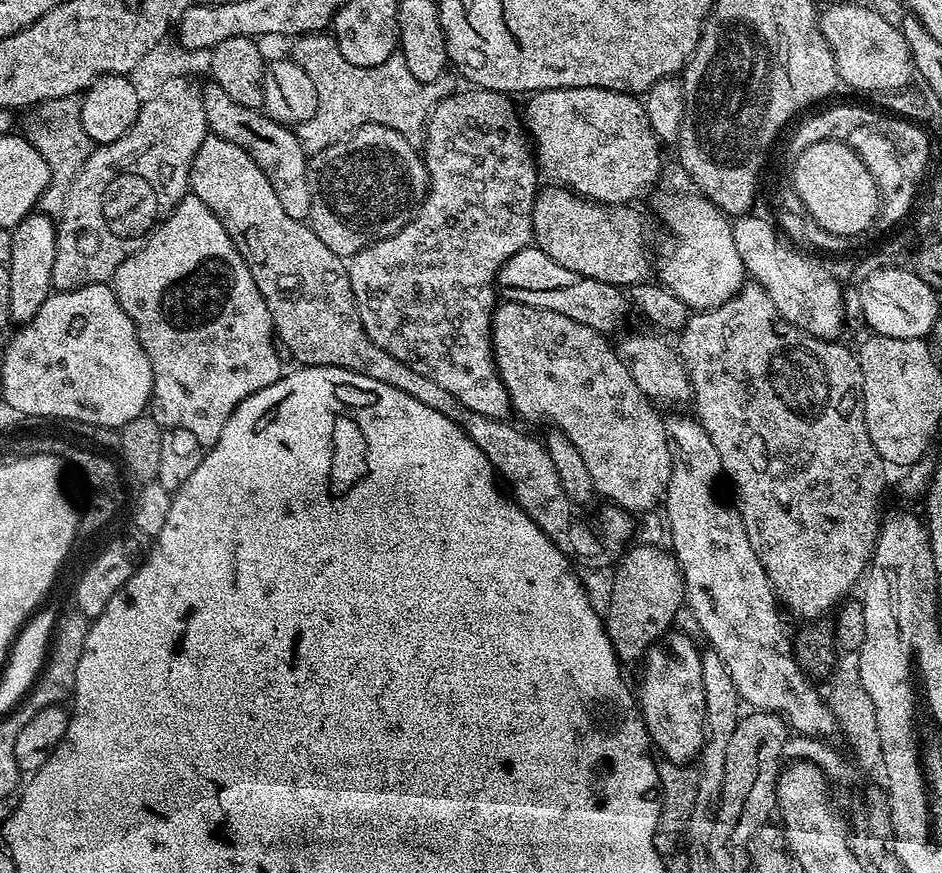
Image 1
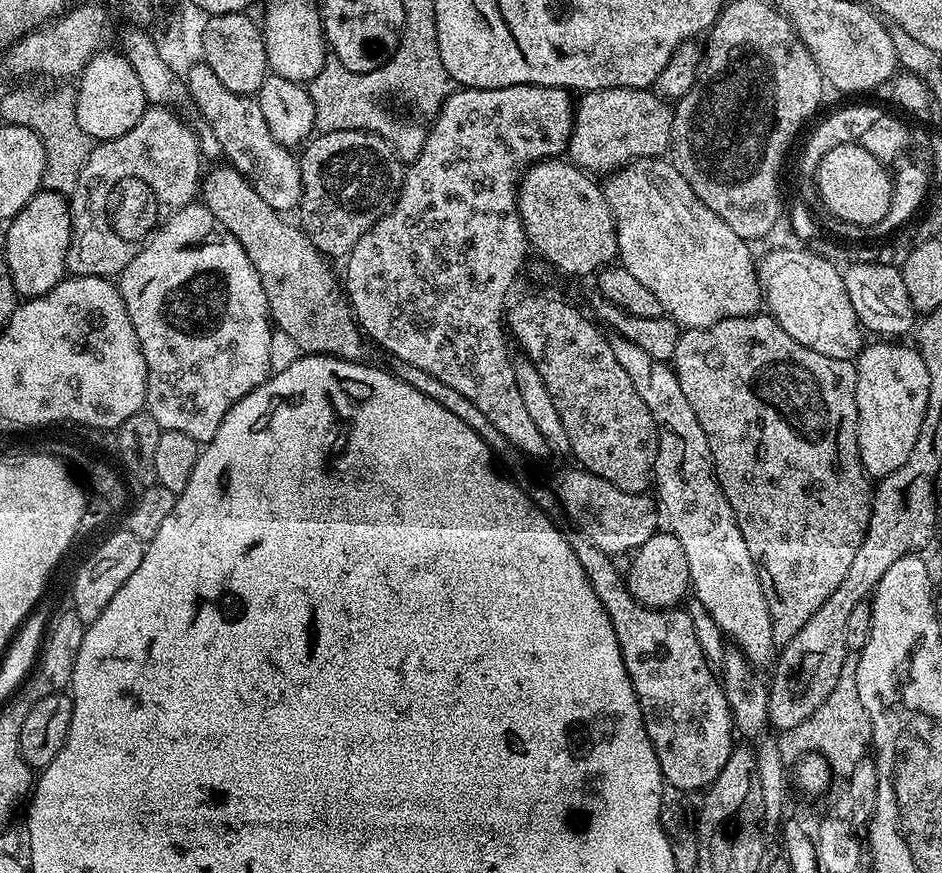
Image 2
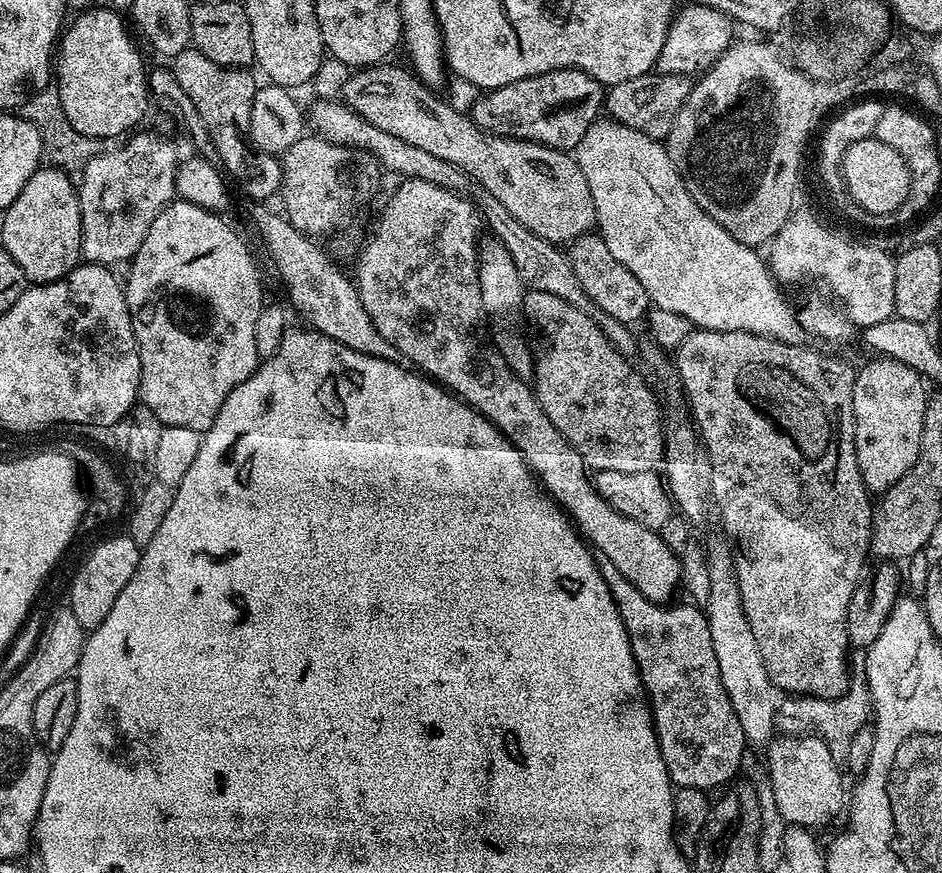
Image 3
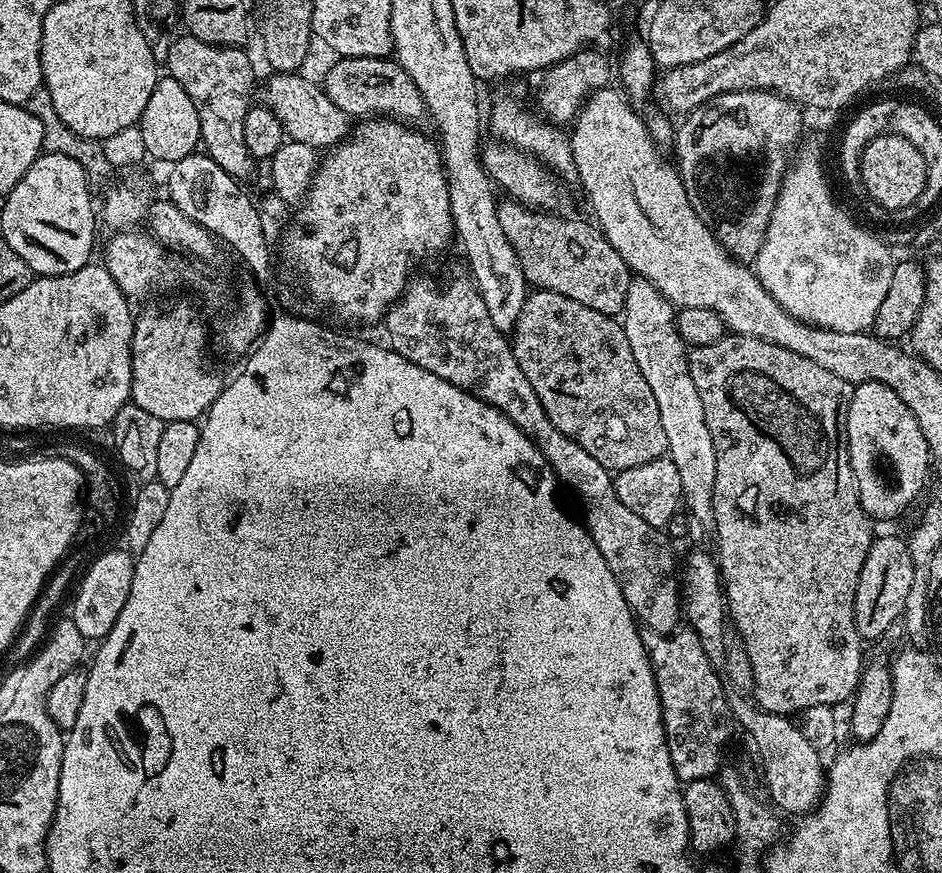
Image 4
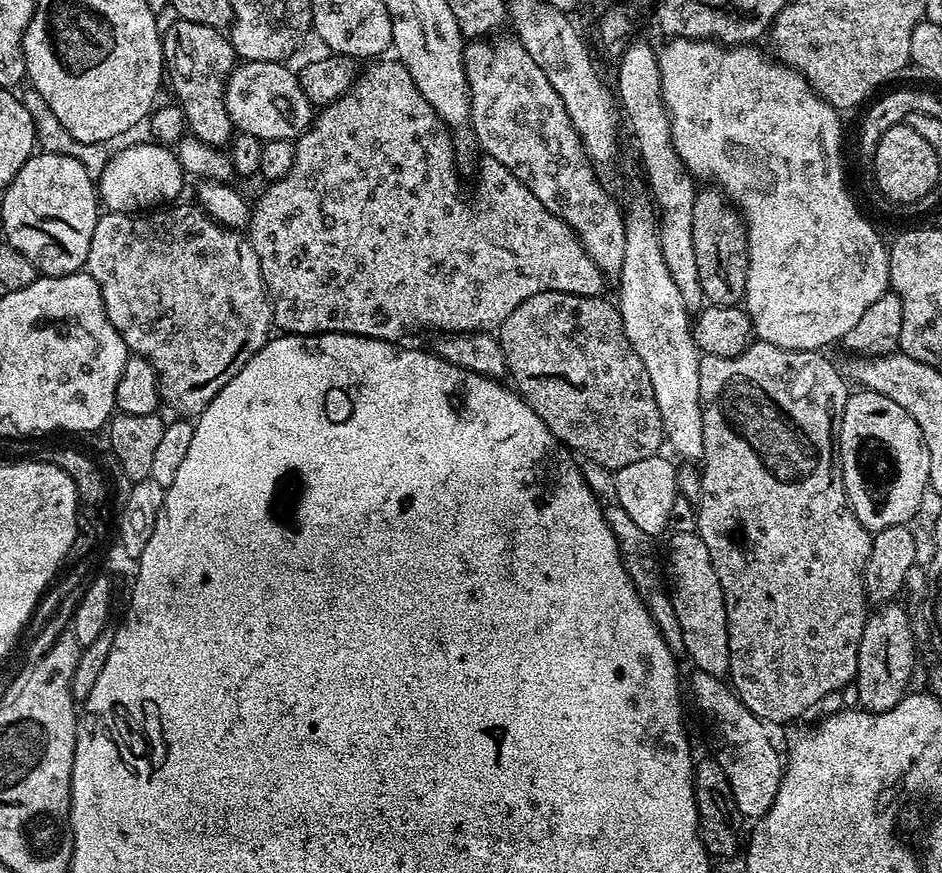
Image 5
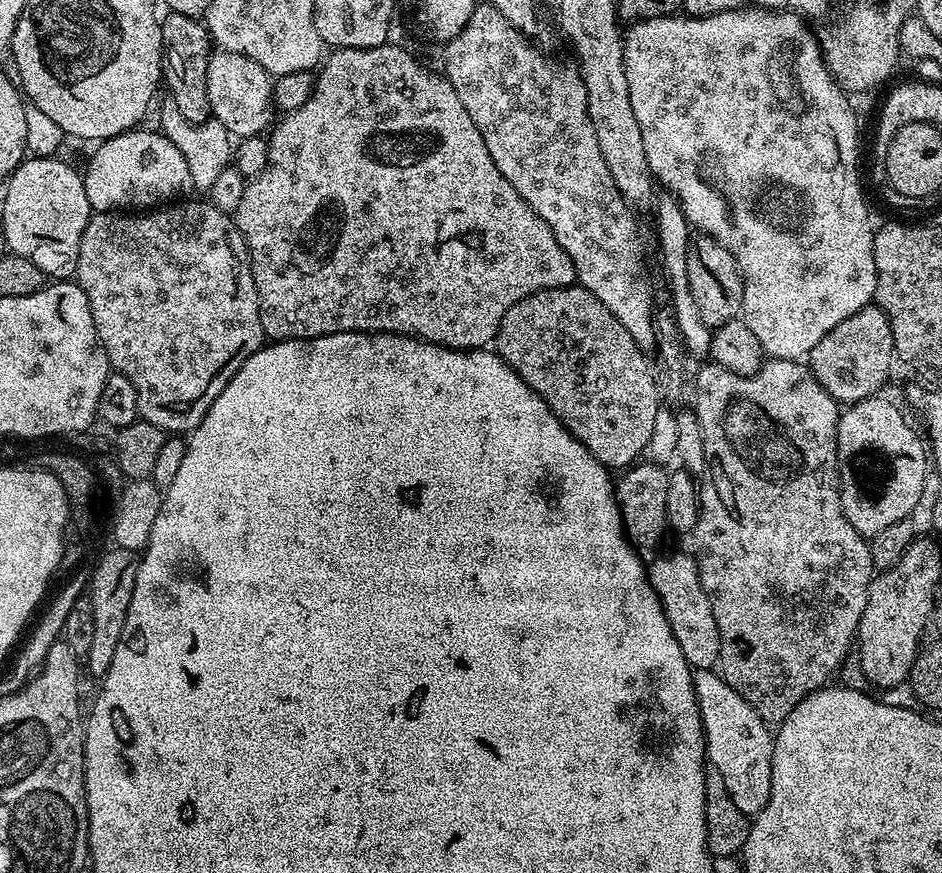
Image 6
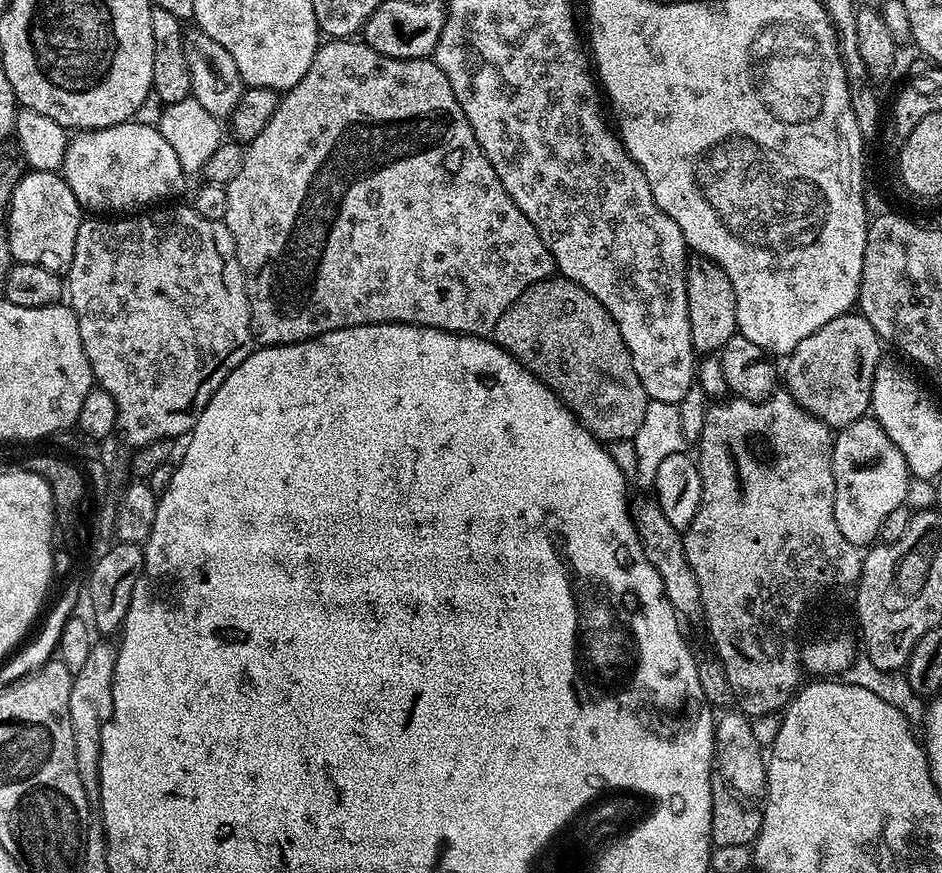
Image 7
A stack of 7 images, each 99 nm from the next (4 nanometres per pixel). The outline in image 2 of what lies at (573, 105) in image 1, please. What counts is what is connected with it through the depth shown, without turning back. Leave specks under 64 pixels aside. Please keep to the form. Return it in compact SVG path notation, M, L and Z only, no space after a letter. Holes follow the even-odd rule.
M600 88L579 97L567 159L589 174L611 174L631 160L660 158L672 147L669 101L647 88Z

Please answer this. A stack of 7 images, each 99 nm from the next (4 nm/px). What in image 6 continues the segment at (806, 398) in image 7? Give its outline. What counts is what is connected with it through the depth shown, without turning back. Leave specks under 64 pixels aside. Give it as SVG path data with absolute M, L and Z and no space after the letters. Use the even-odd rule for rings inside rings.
M875 302L867 304L862 310L850 314L814 350L810 350L806 363L815 374L816 380L841 405L857 404L877 395L880 387L888 380L888 371L892 368L892 360L896 356L894 334L890 330L890 322L886 314Z

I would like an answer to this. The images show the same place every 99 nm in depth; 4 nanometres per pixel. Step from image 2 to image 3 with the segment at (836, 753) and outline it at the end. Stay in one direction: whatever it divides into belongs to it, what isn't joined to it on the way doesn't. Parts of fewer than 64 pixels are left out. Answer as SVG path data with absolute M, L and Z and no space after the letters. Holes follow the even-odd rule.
M855 649L850 656L850 679L847 691L836 699L818 699L816 696L786 696L776 705L775 731L779 735L802 736L815 734L828 742L846 742L862 727L871 715L871 696L866 678L865 649Z

